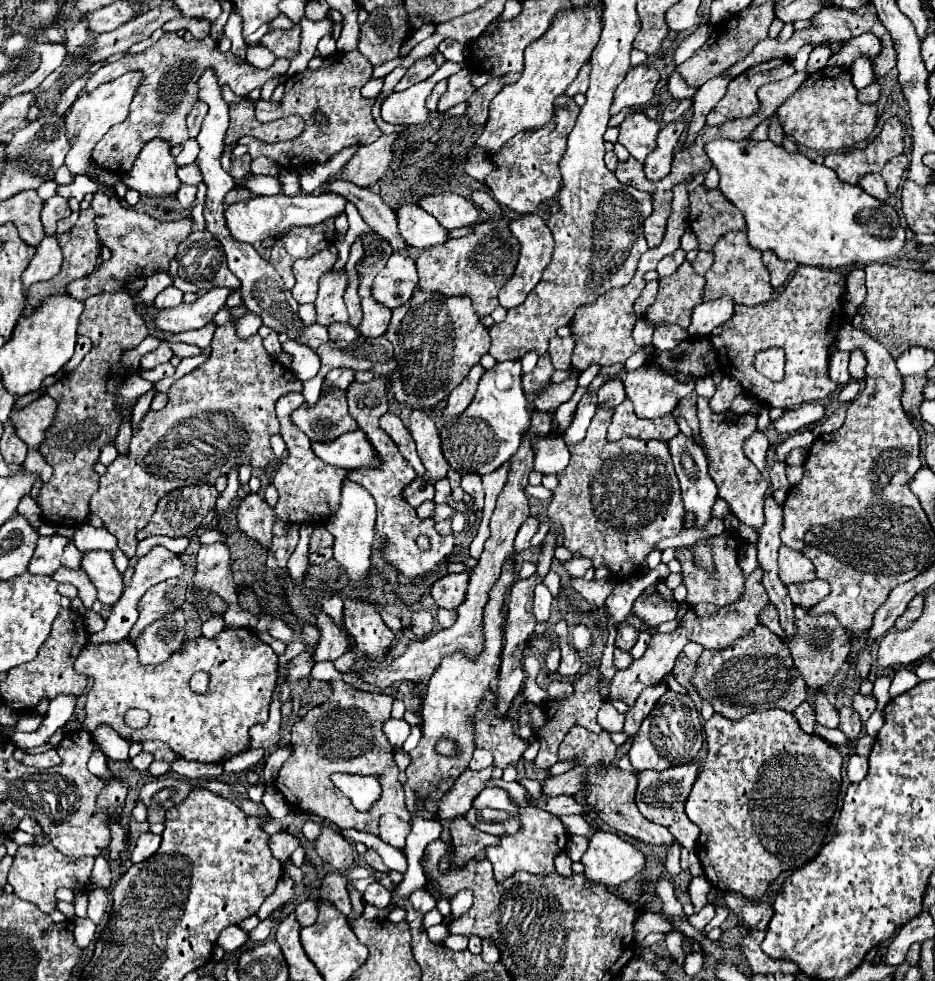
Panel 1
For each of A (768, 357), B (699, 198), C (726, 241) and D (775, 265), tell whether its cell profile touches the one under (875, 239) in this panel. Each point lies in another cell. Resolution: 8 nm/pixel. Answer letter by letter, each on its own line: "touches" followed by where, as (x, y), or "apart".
A: apart
B: touches (734, 206)
C: touches (750, 243)
D: touches (778, 256)

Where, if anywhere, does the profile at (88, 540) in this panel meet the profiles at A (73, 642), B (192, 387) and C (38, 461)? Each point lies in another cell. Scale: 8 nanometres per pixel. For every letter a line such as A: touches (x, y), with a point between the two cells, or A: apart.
A: apart
B: touches (112, 534)
C: apart

